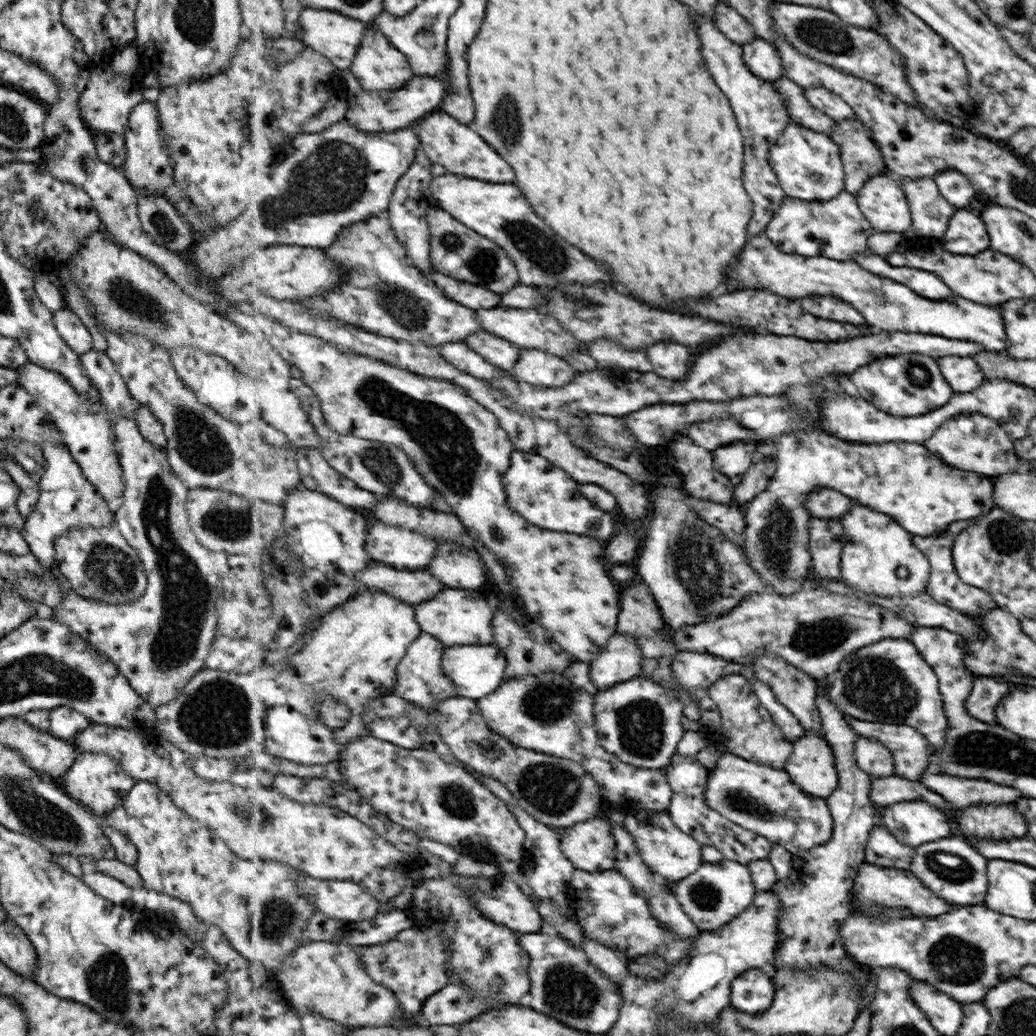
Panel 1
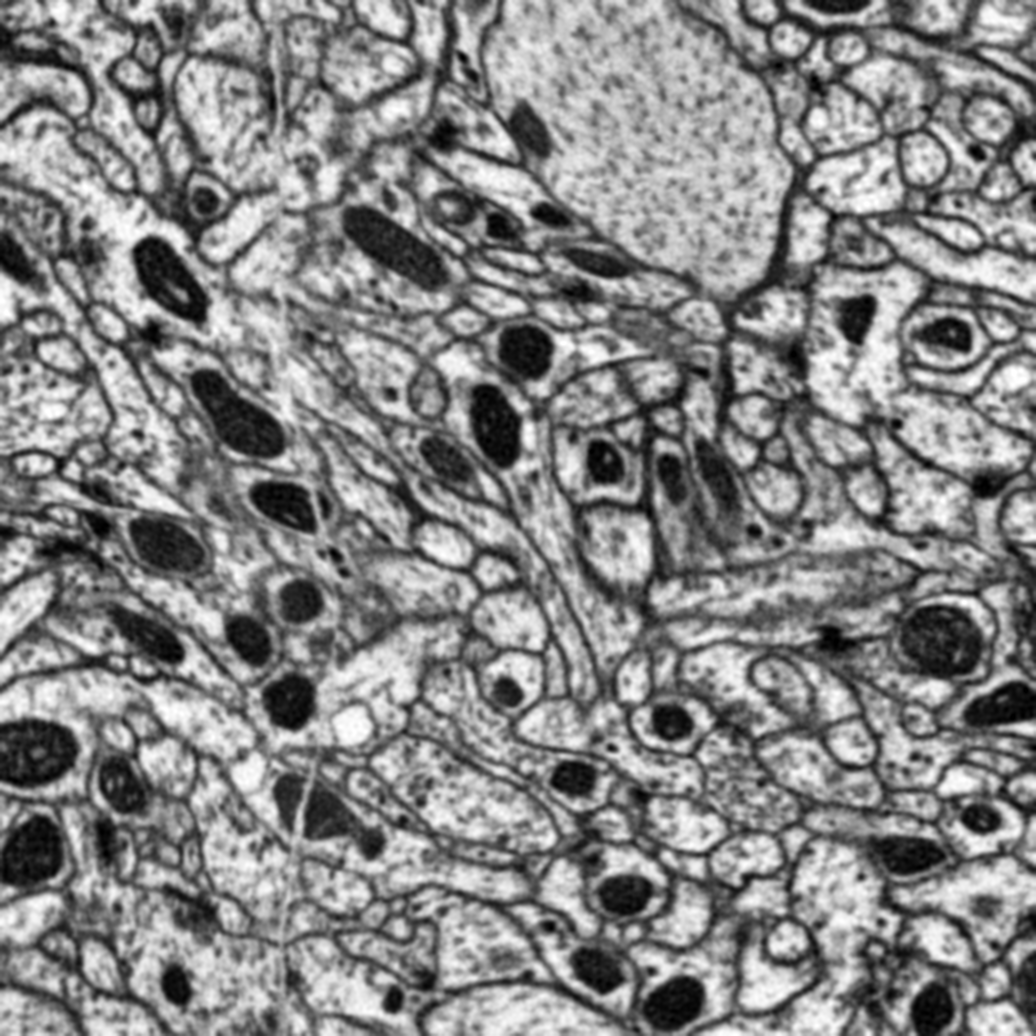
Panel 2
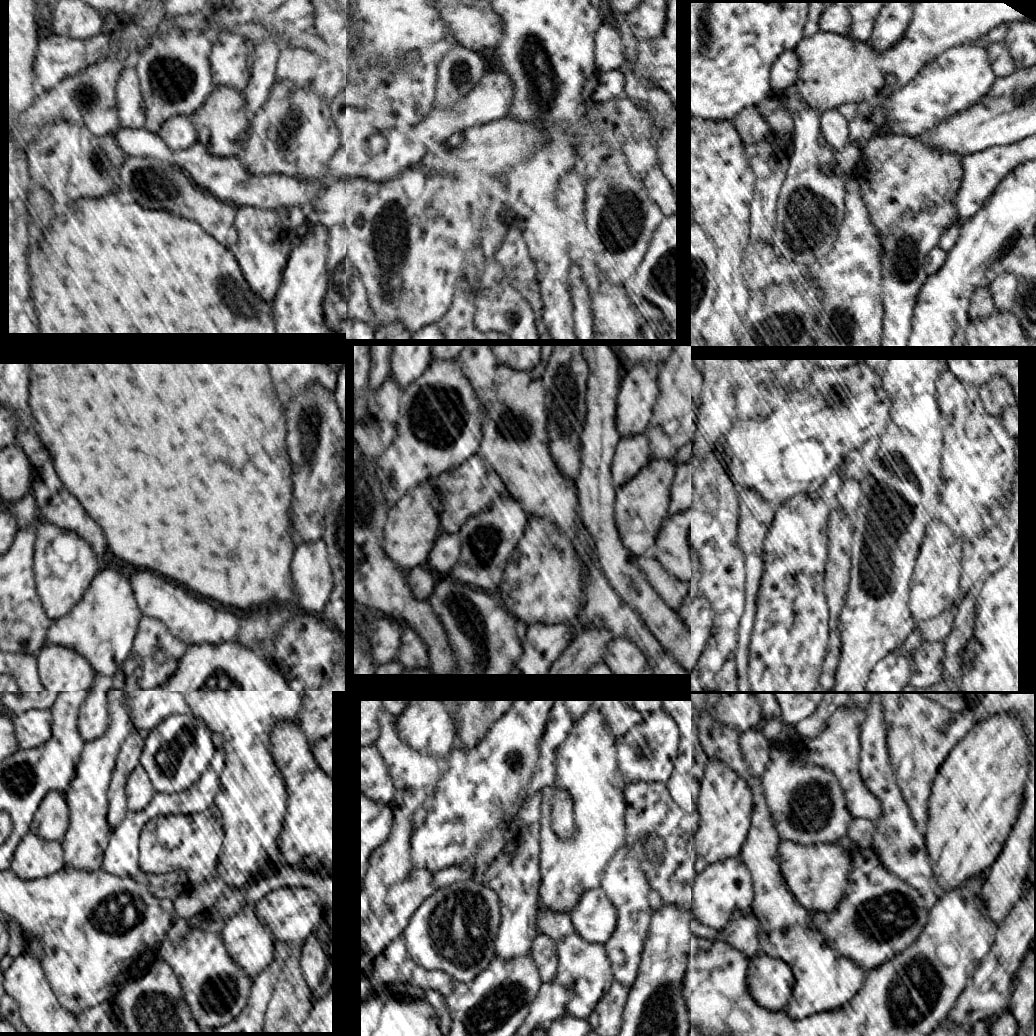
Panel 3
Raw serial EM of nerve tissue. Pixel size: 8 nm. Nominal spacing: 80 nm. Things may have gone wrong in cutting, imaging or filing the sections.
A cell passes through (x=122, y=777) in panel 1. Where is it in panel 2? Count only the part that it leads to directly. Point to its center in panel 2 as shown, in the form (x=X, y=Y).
(x=169, y=765)

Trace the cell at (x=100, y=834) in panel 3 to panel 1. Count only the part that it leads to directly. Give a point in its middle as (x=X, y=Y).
(x=764, y=266)

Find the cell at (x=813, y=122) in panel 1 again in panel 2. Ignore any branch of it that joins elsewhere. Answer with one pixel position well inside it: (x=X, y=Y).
(x=815, y=63)

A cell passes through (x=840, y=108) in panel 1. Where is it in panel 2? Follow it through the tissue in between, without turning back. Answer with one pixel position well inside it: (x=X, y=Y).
(x=849, y=46)

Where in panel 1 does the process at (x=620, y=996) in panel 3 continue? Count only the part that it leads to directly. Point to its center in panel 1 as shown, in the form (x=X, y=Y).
(x=884, y=848)

